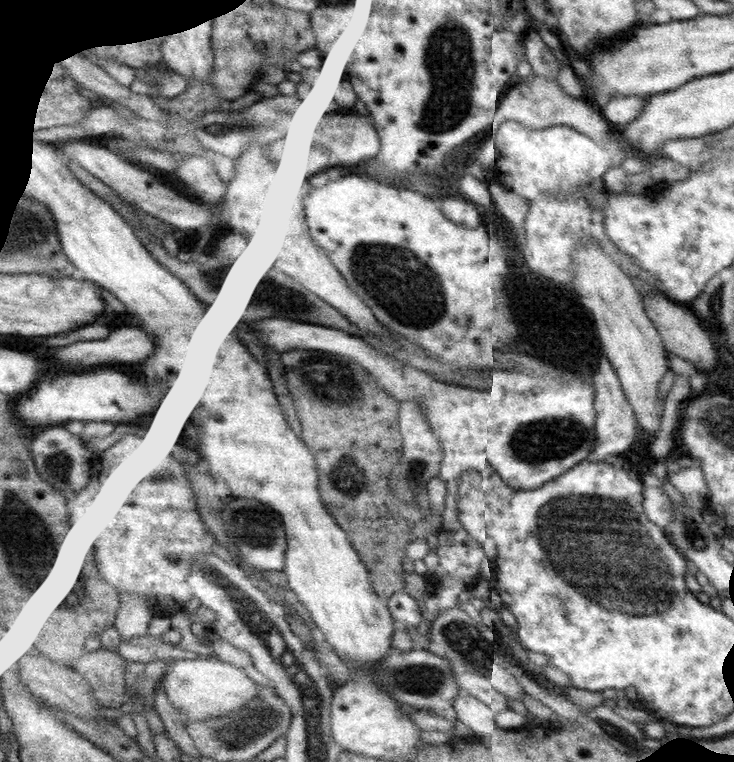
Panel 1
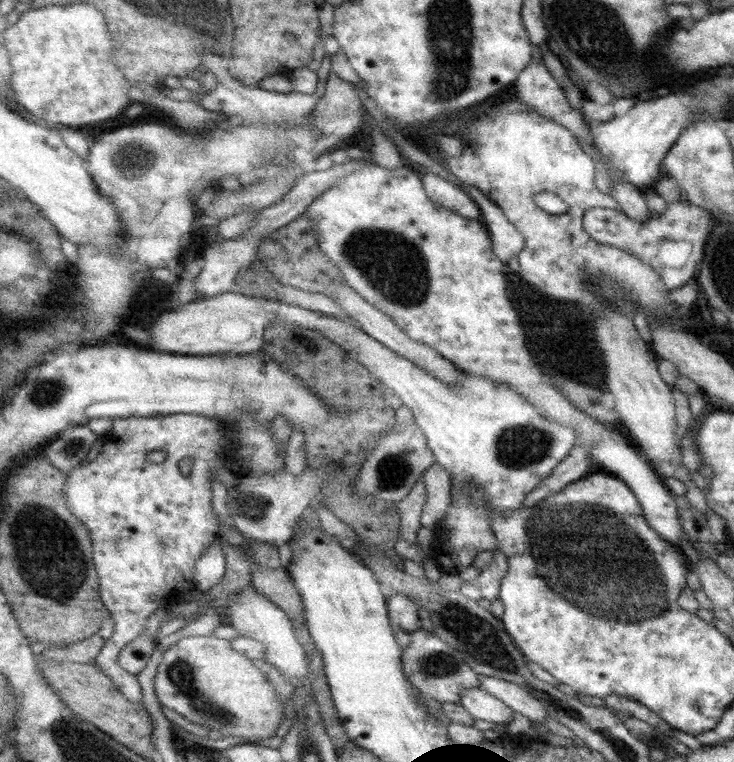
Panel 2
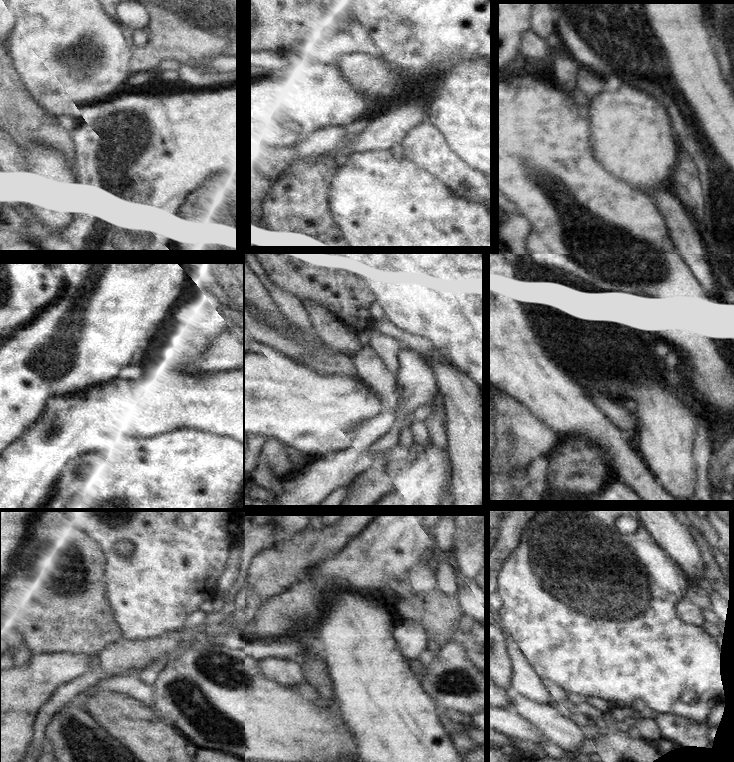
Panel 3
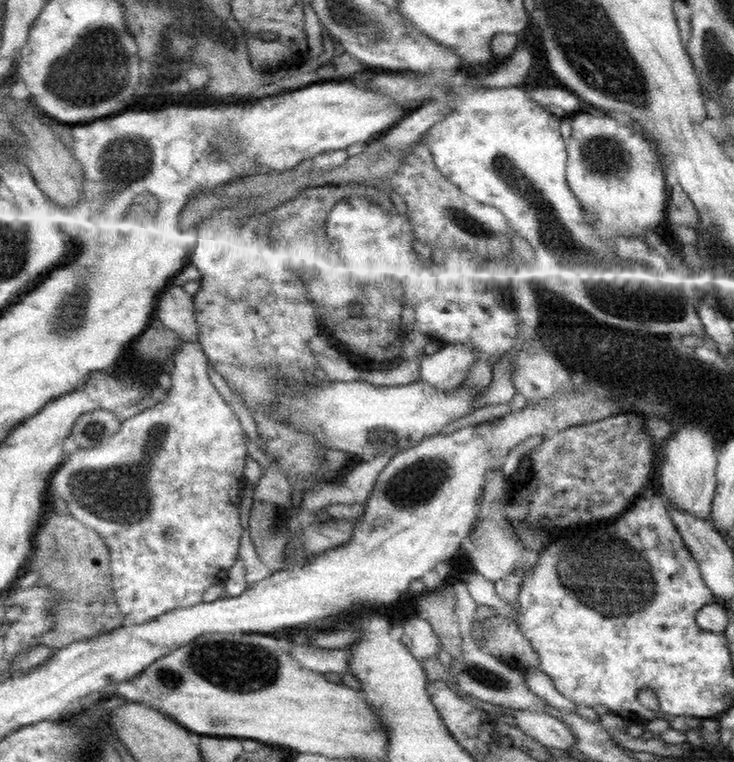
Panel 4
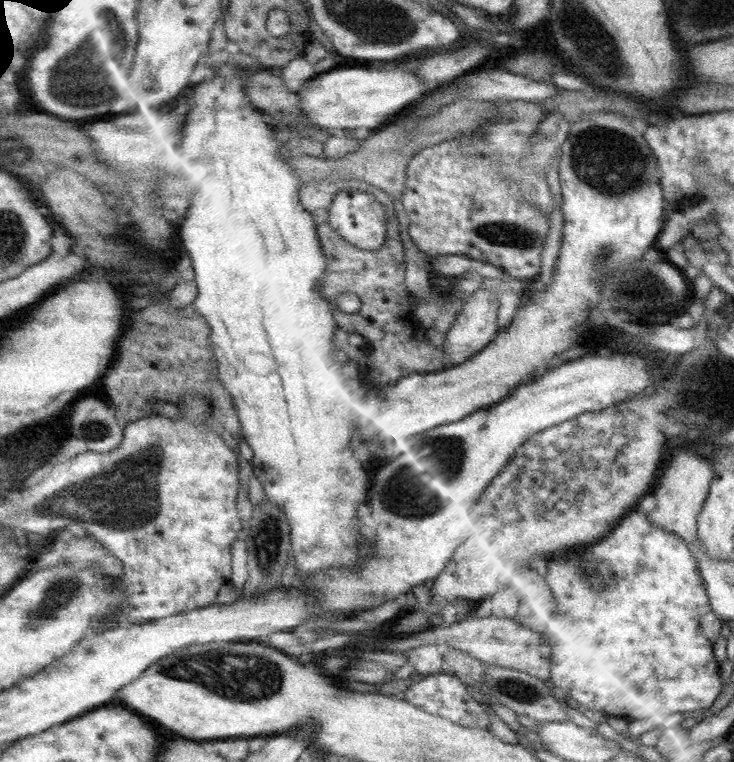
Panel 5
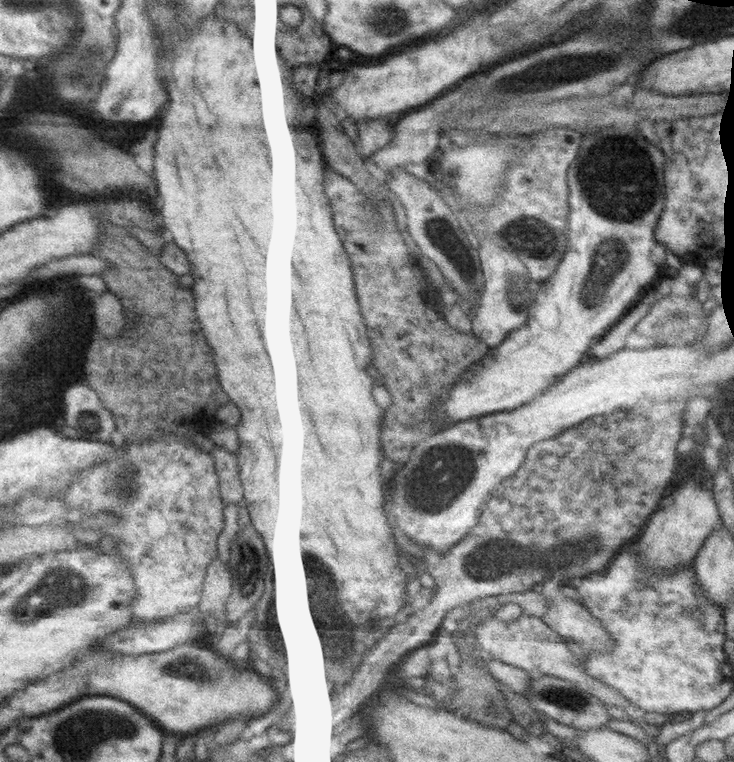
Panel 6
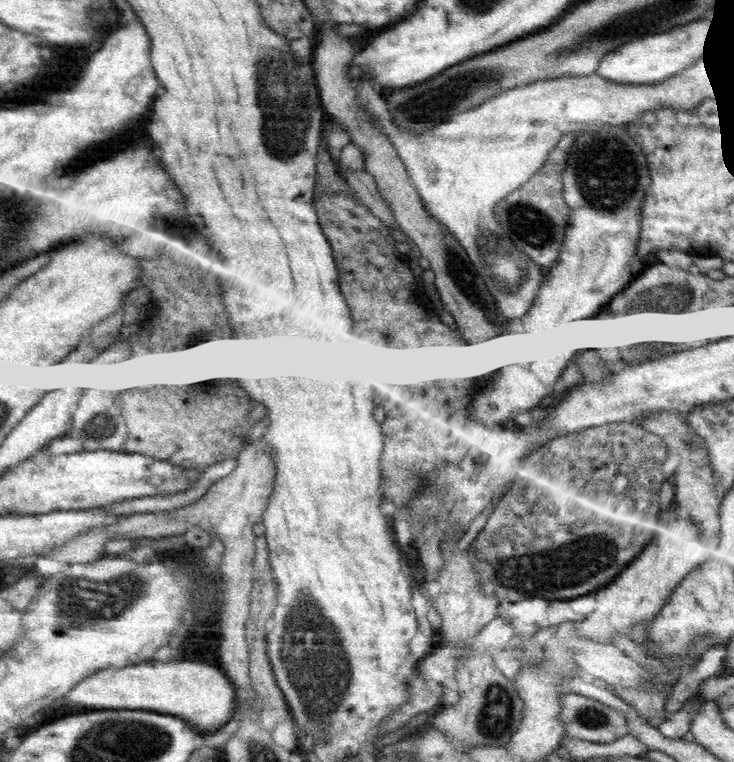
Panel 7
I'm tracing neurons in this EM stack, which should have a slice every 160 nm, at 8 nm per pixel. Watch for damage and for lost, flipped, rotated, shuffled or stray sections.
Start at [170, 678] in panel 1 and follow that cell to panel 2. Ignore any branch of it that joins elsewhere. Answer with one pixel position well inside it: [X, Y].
[203, 678]

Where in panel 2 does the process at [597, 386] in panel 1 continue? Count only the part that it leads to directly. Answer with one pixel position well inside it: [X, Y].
[576, 466]

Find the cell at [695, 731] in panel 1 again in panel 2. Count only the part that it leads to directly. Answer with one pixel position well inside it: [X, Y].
[733, 721]

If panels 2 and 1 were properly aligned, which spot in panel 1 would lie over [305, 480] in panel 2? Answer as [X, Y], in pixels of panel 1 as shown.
[319, 498]

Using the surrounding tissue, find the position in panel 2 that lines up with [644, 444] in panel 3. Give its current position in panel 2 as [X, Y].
[650, 446]

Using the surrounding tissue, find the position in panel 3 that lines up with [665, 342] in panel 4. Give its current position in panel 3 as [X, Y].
[654, 337]

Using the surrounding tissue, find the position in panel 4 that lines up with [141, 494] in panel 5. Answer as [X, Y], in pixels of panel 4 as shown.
[143, 490]

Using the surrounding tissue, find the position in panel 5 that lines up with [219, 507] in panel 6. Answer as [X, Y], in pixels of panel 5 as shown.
[232, 510]

